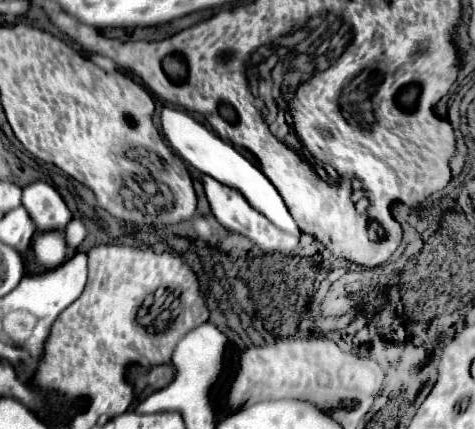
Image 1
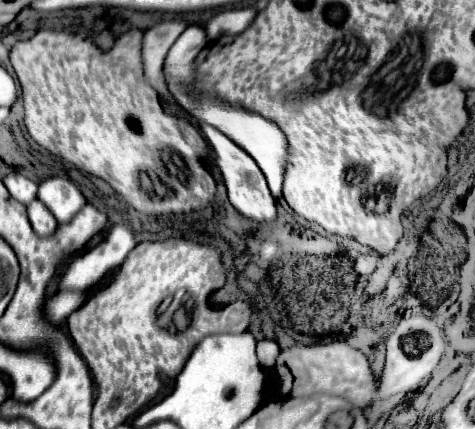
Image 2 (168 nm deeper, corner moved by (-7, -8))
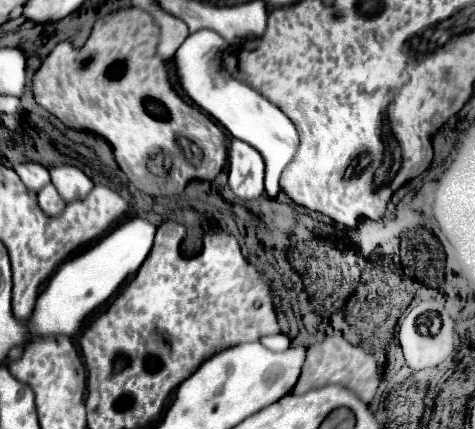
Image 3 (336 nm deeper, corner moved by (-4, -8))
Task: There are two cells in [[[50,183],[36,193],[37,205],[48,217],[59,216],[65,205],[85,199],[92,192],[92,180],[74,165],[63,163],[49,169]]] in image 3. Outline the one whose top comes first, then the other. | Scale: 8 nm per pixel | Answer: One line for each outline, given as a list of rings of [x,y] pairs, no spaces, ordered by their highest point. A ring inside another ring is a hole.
[[[68,163],[50,168],[49,175],[50,184],[56,188],[66,205],[85,199],[94,188],[92,180],[79,167]]]
[[[50,183],[45,185],[36,193],[37,205],[48,217],[59,216],[60,212],[65,208],[65,201],[59,197],[59,193]]]

